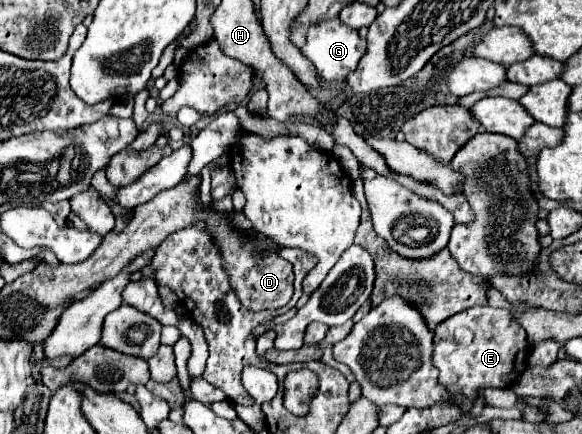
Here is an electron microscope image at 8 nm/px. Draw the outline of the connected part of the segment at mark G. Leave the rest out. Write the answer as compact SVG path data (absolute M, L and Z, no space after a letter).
M329 18L309 26L305 38L307 42L301 48L301 54L315 66L317 74L329 82L345 82L345 78L357 68L361 56L365 54L365 40L355 28L349 28L339 18Z

